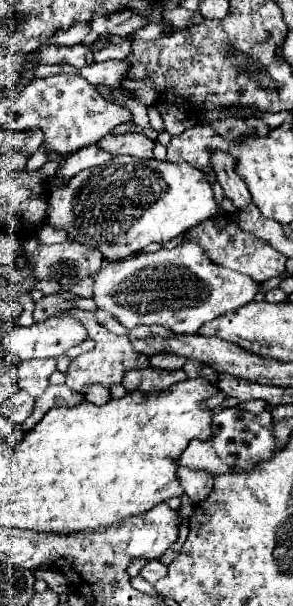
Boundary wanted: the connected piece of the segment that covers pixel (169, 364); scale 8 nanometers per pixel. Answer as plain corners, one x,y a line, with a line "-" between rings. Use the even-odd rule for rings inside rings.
162,353
162,355
152,355
150,357
150,363
154,367
162,367
162,369
180,369
186,363
186,359
176,357
176,355
170,355
170,353
166,353
166,355

